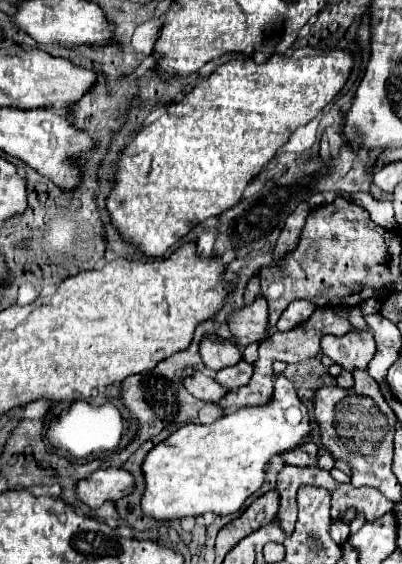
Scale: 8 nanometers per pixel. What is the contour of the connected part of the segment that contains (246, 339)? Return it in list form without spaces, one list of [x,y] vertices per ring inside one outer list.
[[[255,298],[251,304],[243,304],[229,318],[227,326],[233,340],[245,348],[251,342],[261,342],[265,338],[267,326],[267,302],[265,298]]]

